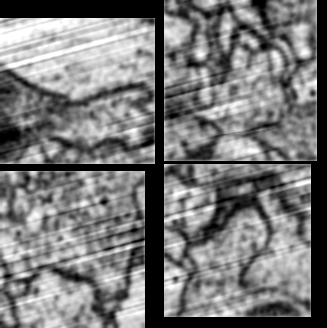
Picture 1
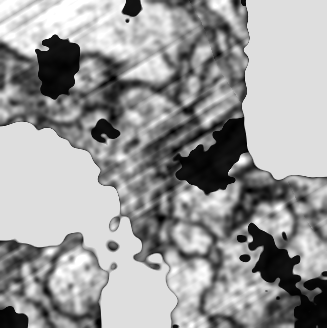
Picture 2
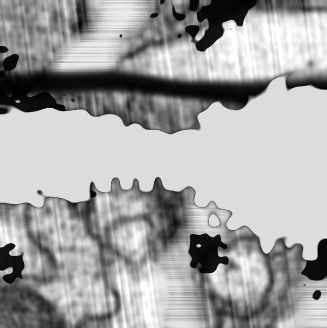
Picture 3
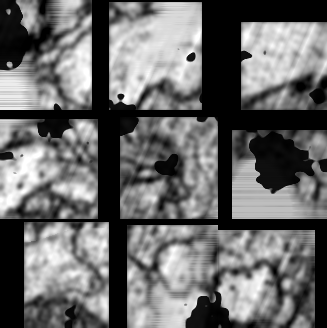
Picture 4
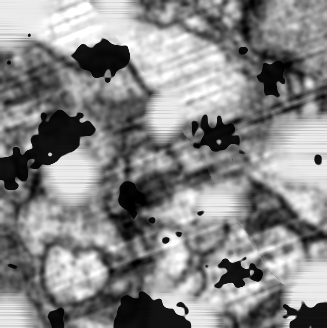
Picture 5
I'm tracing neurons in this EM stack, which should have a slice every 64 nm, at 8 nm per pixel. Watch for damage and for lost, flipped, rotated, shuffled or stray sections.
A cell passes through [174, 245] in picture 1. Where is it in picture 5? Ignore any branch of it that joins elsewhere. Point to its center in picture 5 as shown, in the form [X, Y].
[171, 253]

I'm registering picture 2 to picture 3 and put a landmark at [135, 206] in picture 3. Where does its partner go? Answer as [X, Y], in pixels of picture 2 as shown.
[183, 212]

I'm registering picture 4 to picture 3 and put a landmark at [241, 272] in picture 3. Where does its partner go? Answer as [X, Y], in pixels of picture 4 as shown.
[250, 294]

